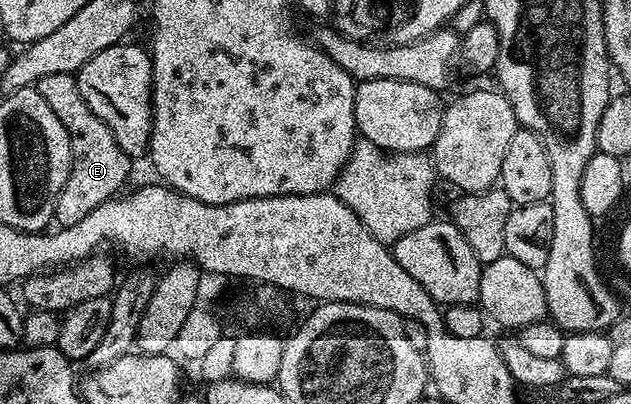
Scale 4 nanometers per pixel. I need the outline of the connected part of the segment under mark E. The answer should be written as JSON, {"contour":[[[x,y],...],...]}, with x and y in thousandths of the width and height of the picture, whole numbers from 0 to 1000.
{"contour":[[[76,183],[65,193],[59,210],[65,243],[78,252],[78,272],[90,282],[97,312],[113,334],[113,418],[109,441],[90,490],[86,552],[94,564],[122,559],[135,530],[147,530],[154,510],[190,483],[195,453],[208,426],[209,389],[185,361],[185,342],[179,342],[179,322],[135,262],[135,243],[128,243],[128,223],[114,183]]]}

